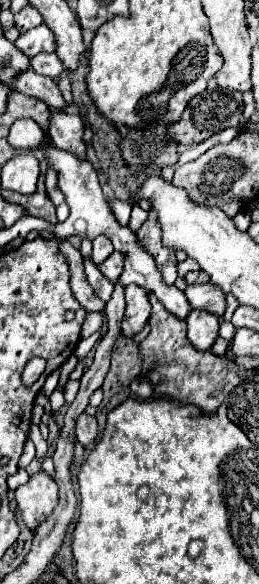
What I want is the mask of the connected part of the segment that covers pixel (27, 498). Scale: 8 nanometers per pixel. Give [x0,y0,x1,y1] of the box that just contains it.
[16,471,58,529]

